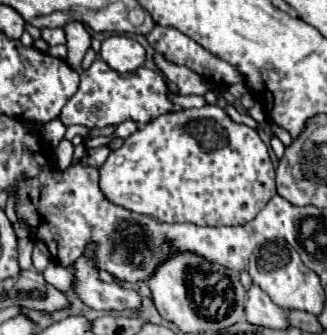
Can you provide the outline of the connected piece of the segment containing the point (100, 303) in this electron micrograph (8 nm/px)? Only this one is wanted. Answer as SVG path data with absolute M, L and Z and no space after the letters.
M88 243L84 253L74 261L74 291L84 305L98 311L122 311L138 309L140 295L132 289L124 289L116 283L104 283L98 279L96 243Z

